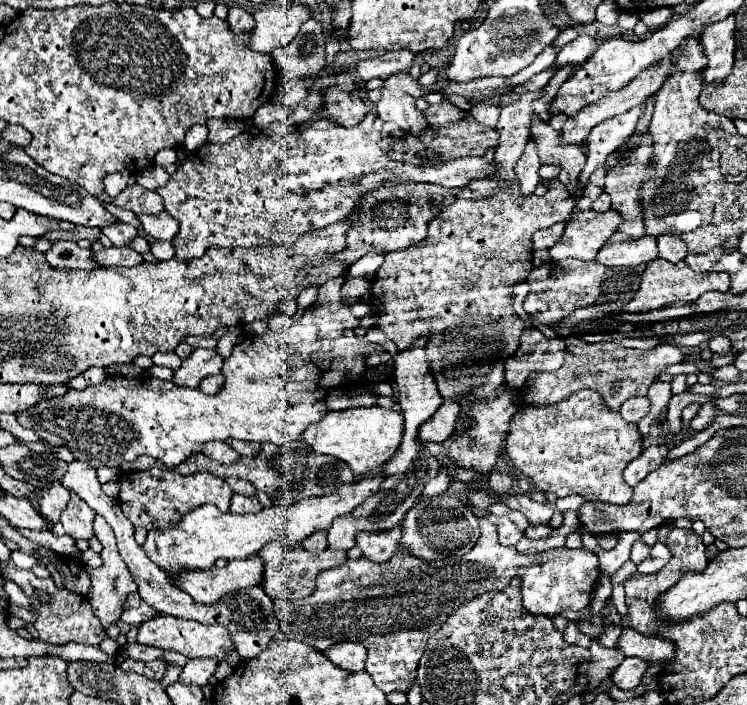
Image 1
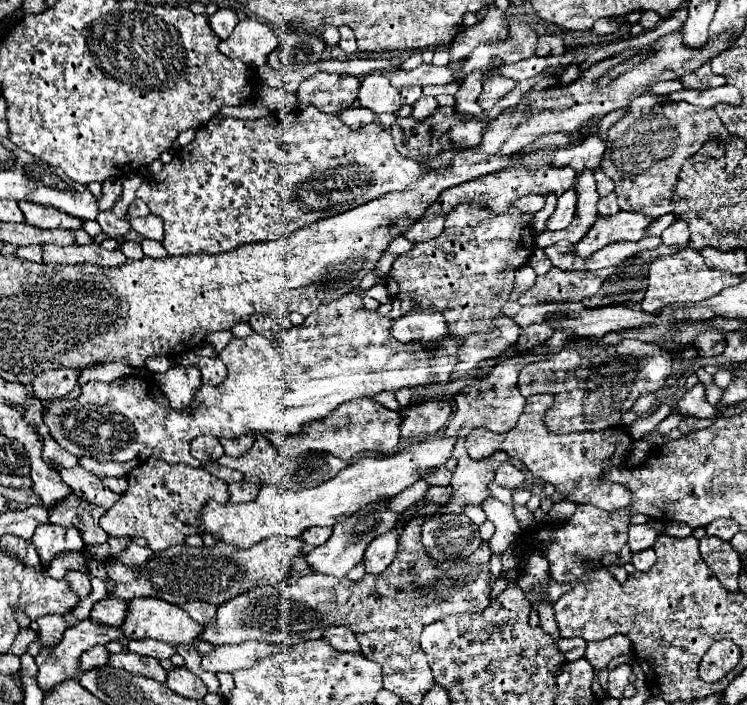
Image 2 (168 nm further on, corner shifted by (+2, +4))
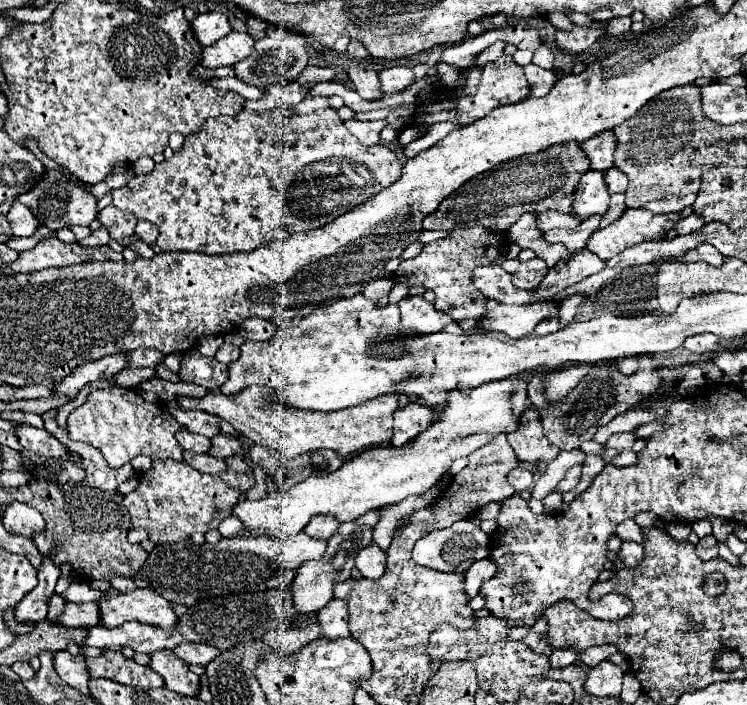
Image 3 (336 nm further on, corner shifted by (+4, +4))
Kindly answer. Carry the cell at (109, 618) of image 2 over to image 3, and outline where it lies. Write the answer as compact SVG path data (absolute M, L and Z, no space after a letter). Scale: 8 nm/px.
M65 603L65 611L59 617L63 627L93 627L101 623L97 603Z

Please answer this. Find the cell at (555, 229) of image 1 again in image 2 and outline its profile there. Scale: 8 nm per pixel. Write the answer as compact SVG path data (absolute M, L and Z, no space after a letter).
M571 187L569 191L565 191L559 197L557 209L555 209L553 217L547 221L547 229L549 231L565 229L573 221L573 217L575 217L575 205L577 205L577 193L575 193L575 187Z

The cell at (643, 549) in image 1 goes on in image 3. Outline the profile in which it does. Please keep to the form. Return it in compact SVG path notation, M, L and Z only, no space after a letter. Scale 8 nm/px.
M627 519L627 521L623 521L621 525L617 525L615 535L617 535L621 541L635 541L635 543L643 543L643 541L645 541L643 527L639 527L633 519Z

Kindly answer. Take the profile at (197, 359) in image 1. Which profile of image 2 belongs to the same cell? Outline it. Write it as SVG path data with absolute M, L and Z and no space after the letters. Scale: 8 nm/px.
M175 365L167 373L155 375L157 385L167 395L171 409L175 411L191 411L191 403L195 399L197 389L201 387L201 373L195 367Z

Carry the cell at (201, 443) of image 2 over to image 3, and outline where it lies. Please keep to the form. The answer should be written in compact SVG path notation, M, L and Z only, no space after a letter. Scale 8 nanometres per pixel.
M179 431L177 433L177 441L181 443L181 447L189 453L209 453L211 449L211 441L203 435L195 435L195 433L189 433L189 431Z

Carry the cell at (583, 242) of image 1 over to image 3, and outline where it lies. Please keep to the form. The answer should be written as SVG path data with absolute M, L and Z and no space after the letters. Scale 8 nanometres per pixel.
M627 209L615 223L597 229L587 241L587 249L601 259L611 259L631 245L663 239L677 221L679 213L655 215L645 209Z

